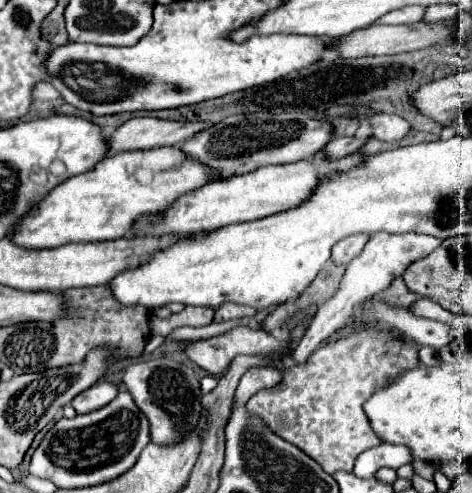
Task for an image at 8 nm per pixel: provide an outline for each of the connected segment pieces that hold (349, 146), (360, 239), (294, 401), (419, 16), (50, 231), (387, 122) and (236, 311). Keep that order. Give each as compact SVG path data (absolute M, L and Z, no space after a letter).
M333 138L331 144L327 144L327 148L323 152L331 152L331 156L349 156L359 152L359 148L367 142L367 138Z
M353 234L349 238L339 240L339 244L335 244L335 248L331 252L331 260L335 264L349 264L363 250L367 240L369 240L367 234Z
M373 326L369 330L357 332L349 338L331 342L319 350L315 350L305 364L287 364L287 372L283 372L281 384L275 388L263 390L255 394L249 402L247 408L251 414L257 414L265 420L265 424L285 438L287 442L293 442L297 448L301 448L305 454L309 454L327 474L335 474L339 470L351 472L355 466L355 460L361 452L375 448L383 444L383 440L369 428L369 418L363 410L363 404L373 396L373 392L385 388L389 382L399 378L405 370L417 368L419 358L417 350L403 342L393 328L381 328Z
M401 8L381 16L375 24L411 24L423 20L423 12L425 8Z
M175 146L117 152L91 172L71 176L23 216L11 240L25 248L57 248L69 242L107 242L131 234L139 216L163 214L177 198L213 182L215 170Z
M371 114L367 116L367 122L373 128L373 136L379 140L387 140L387 142L401 140L411 130L409 122L395 114Z
M223 304L223 308L219 308L215 312L215 320L217 322L225 322L231 318L243 318L243 316L253 316L257 310L251 306L241 306L241 304Z

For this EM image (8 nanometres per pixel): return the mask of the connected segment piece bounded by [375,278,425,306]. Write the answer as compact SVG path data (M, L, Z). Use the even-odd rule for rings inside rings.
M397 278L397 280L393 280L393 282L391 282L391 286L389 286L385 292L377 294L375 298L377 298L377 300L385 300L385 302L395 304L395 306L411 306L413 302L423 300L425 296L411 292L411 290L405 286L403 278Z

